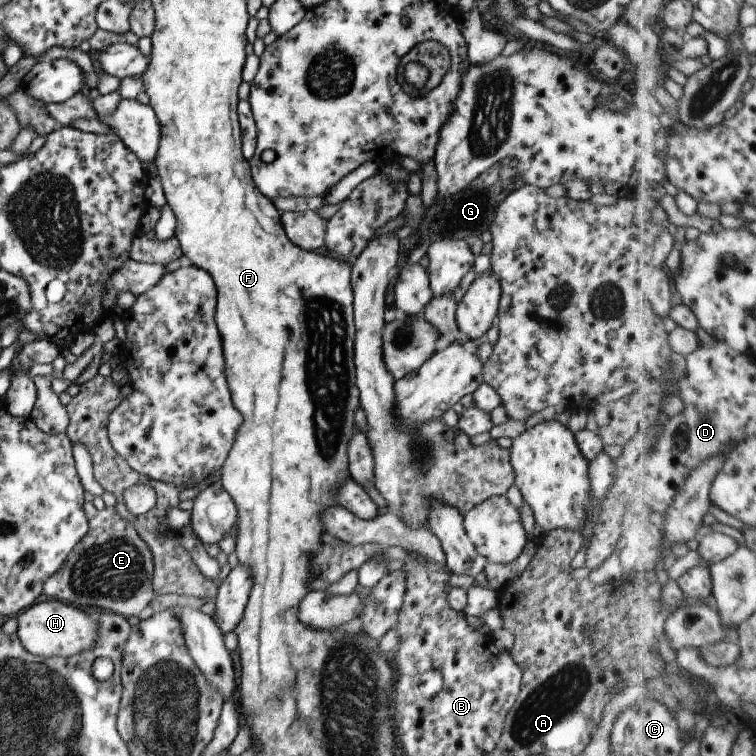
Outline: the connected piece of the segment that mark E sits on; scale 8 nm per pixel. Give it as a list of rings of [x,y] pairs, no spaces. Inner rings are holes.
[[[87,502],[83,508],[88,521],[87,533],[75,544],[61,567],[43,584],[42,594],[75,607],[97,606],[120,615],[125,620],[138,616],[156,594],[152,588],[152,557],[148,547],[141,541],[133,526],[117,514],[114,507],[96,510],[92,502]]]

